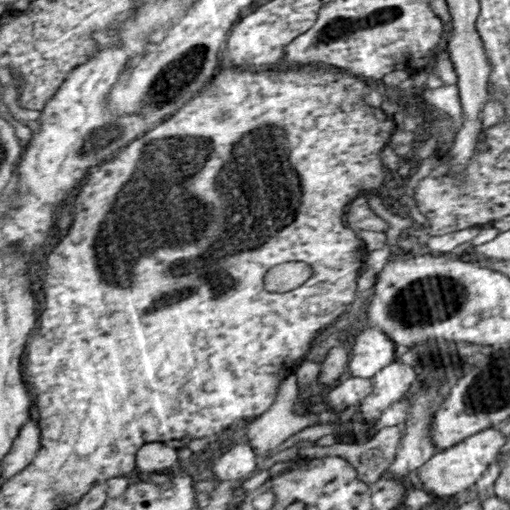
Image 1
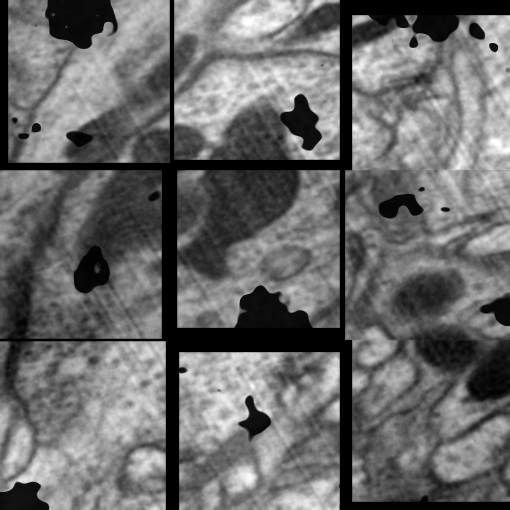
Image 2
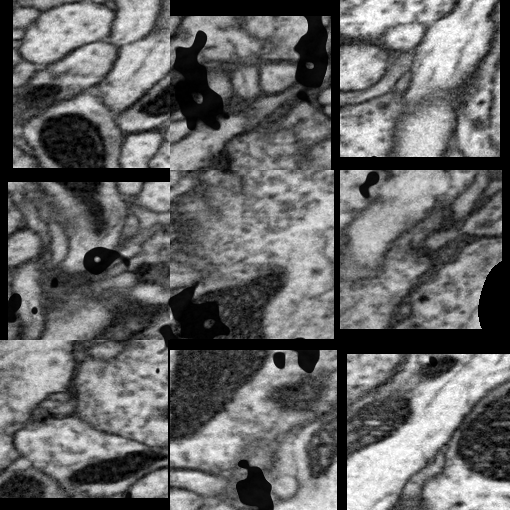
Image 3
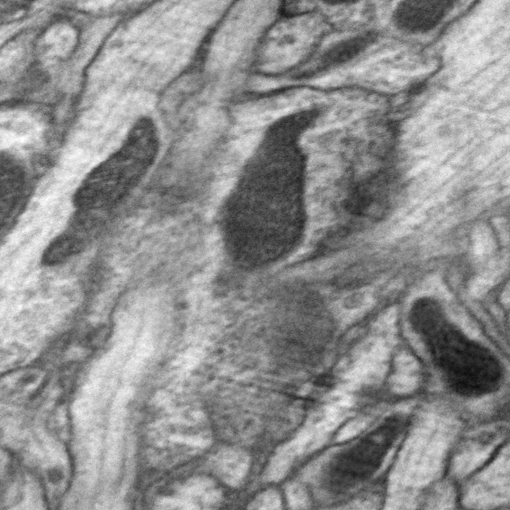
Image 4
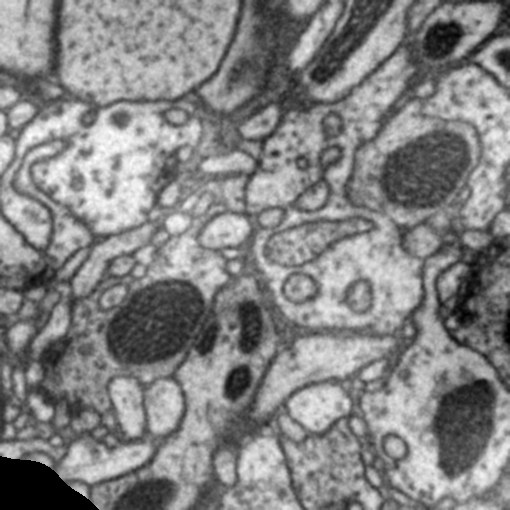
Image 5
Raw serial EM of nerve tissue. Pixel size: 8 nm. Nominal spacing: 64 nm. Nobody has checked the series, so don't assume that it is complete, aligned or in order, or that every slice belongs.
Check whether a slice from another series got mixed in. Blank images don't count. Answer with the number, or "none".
5

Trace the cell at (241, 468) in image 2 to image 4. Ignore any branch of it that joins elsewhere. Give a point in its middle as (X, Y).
(268, 505)

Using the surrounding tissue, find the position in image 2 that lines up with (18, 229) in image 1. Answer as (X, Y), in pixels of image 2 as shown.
(0, 234)

